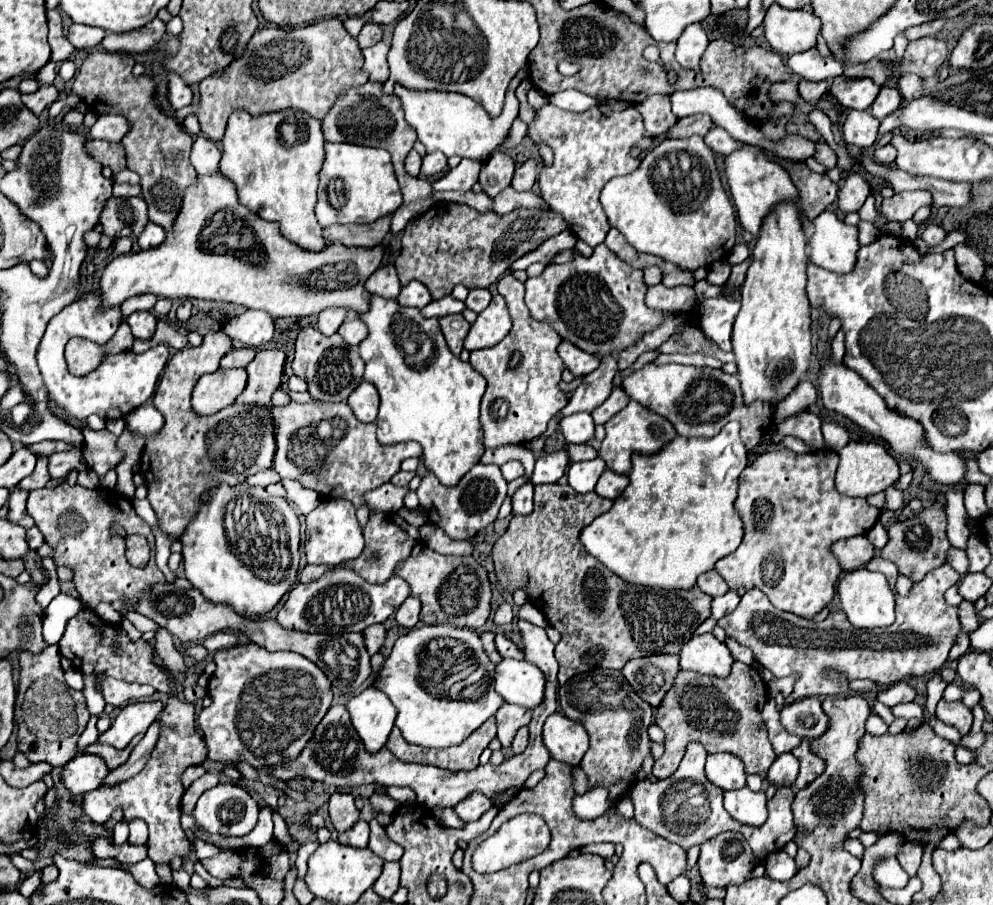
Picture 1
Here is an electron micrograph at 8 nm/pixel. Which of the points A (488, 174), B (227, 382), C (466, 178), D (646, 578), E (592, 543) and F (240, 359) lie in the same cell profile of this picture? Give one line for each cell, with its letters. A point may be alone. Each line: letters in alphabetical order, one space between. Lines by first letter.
A
B
C
D E
F

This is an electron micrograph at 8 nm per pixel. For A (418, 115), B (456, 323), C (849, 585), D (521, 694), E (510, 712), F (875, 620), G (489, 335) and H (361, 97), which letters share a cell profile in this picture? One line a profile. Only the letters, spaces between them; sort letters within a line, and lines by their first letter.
A
B
C F
D
E
G
H

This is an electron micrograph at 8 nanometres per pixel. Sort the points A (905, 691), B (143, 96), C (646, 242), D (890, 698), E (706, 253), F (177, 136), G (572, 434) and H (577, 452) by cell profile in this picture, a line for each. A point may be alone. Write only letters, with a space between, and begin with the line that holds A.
A D
B F
C E
G
H

